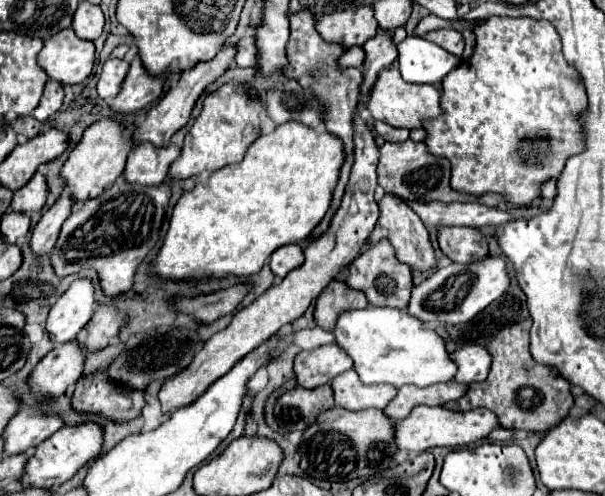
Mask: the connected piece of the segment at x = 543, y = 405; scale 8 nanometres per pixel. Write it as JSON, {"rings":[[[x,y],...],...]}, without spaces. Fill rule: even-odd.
{"rings":[[[531,319],[517,323],[507,324],[491,339],[487,345],[493,363],[489,377],[483,383],[471,383],[467,395],[461,397],[459,411],[469,411],[477,407],[487,407],[497,413],[501,427],[507,429],[527,429],[527,431],[547,431],[557,425],[571,409],[573,395],[571,383],[567,383],[561,375],[555,375],[551,367],[543,367],[543,363],[535,363],[529,351],[529,329]],[[527,389],[531,393],[517,393]]]}

